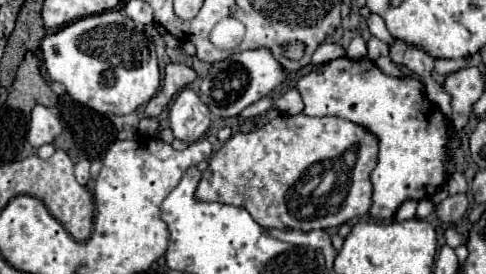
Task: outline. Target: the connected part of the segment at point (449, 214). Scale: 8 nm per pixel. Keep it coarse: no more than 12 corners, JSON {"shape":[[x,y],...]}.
{"shape":[[464,193],[436,205],[444,223],[456,223],[468,209]]}

